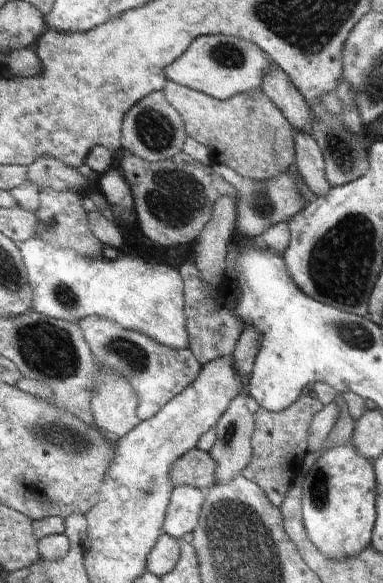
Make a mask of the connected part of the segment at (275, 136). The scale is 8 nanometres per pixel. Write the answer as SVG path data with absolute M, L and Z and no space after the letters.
M168 82L162 92L173 109L176 109L181 116L188 137L202 143L211 152L213 163L227 166L241 177L259 181L275 179L294 167L295 129L263 90L257 88L253 91L238 93L226 100L218 100L188 87Z

